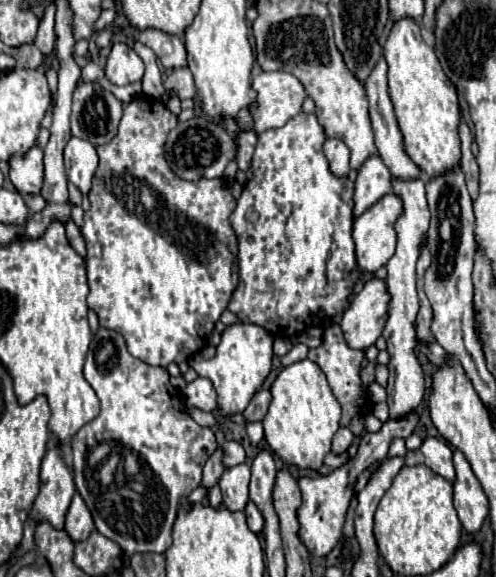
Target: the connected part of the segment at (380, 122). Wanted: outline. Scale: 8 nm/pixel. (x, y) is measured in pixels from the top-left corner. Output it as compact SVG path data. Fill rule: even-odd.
M381 58L379 66L375 66L375 70L371 72L371 78L367 78L365 90L367 90L367 98L369 98L369 116L371 116L371 126L373 126L373 132L375 132L375 146L379 150L379 154L383 154L383 162L387 162L387 168L391 170L391 174L397 180L417 180L417 178L421 178L423 172L407 156L407 152L403 148L403 134L401 134L401 130L397 126L397 118L395 118L393 104L391 104L391 98L389 98L389 88L387 88L387 64L385 64L385 58Z

